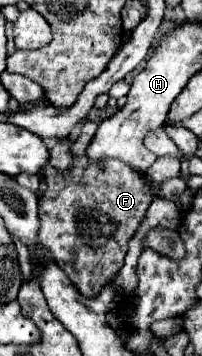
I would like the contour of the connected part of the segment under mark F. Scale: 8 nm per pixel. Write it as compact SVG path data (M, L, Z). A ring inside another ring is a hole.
M96 123L82 125L78 141L70 147L74 151L74 165L68 173L58 173L50 165L42 169L44 191L40 197L38 239L84 297L96 297L118 273L124 263L128 241L142 223L152 195L158 191L162 197L178 201L186 189L186 181L182 177L154 185L146 175L126 169L122 161L106 161L106 165L100 167L90 163L86 157L86 145L90 143L90 137L94 137L96 127Z

